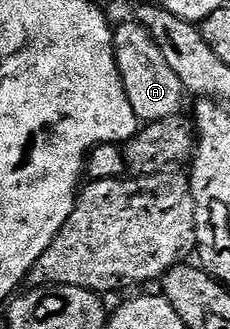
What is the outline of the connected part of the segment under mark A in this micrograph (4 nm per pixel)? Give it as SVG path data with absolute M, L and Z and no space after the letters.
M128 18L125 24L115 25L112 45L120 81L126 90L126 98L130 98L130 106L134 106L136 117L142 122L151 122L177 115L181 111L180 103L186 100L184 87L178 82L178 74L170 70L162 50L158 50L148 31L135 19Z

